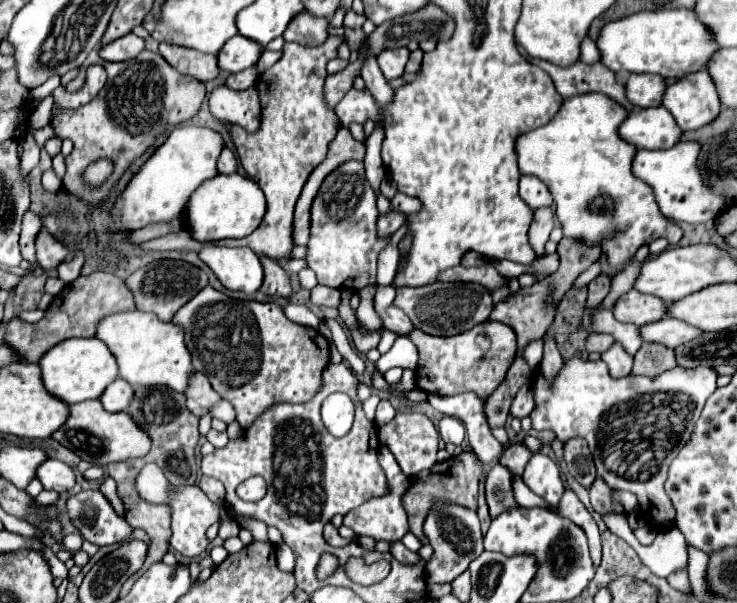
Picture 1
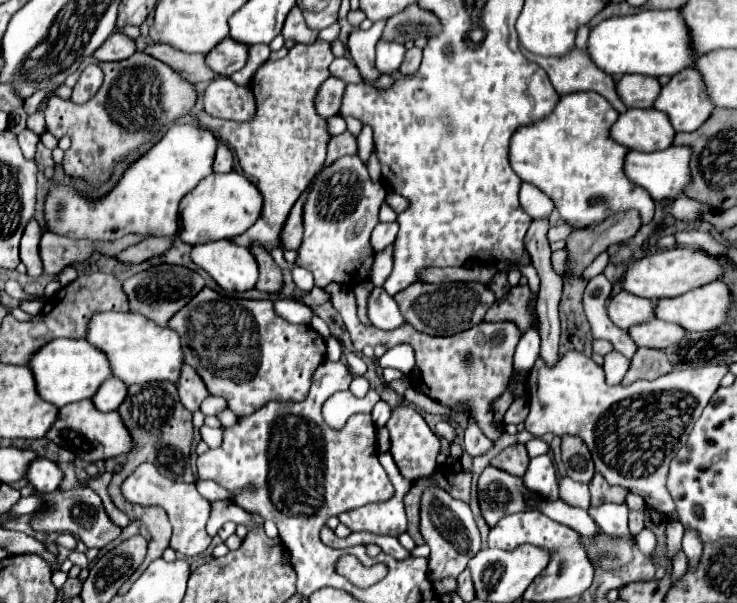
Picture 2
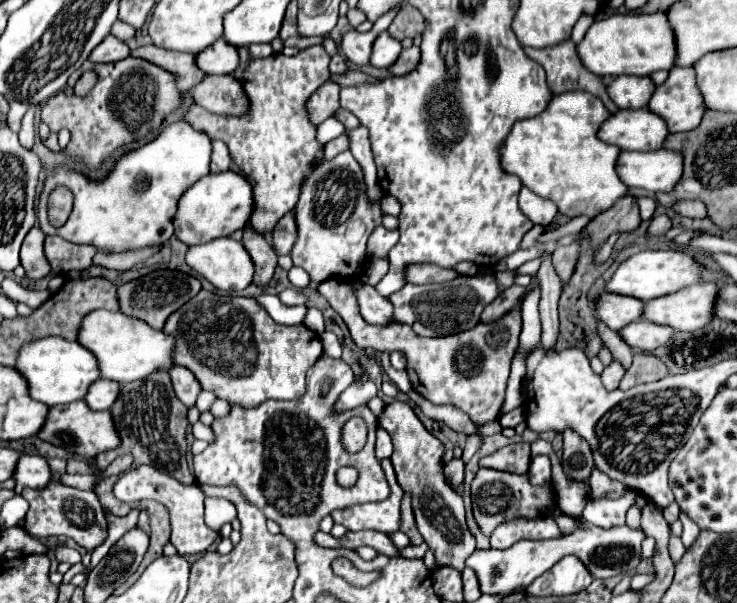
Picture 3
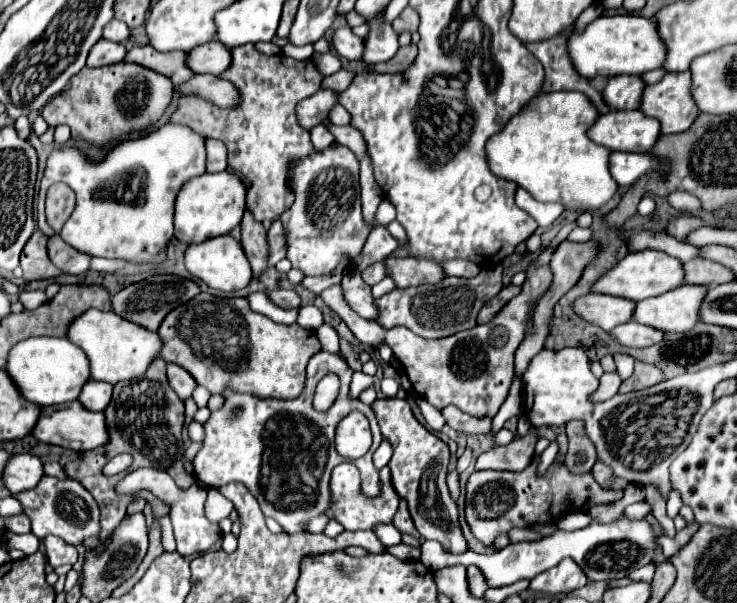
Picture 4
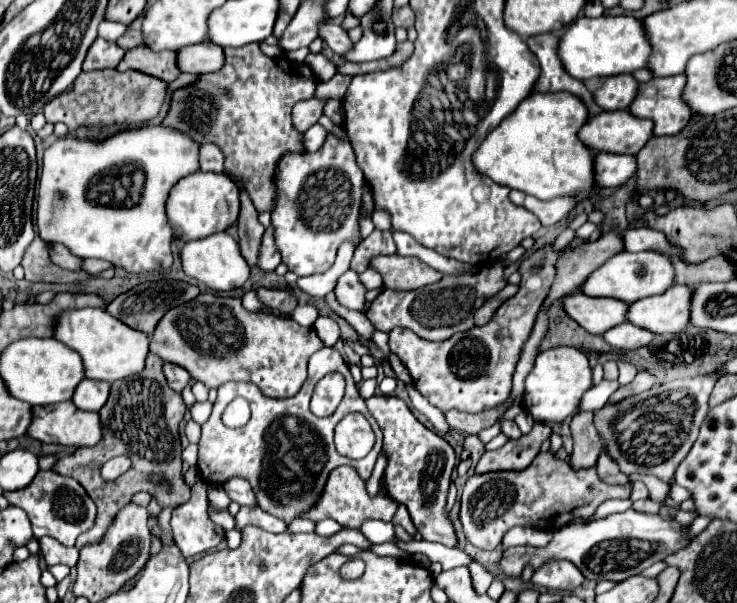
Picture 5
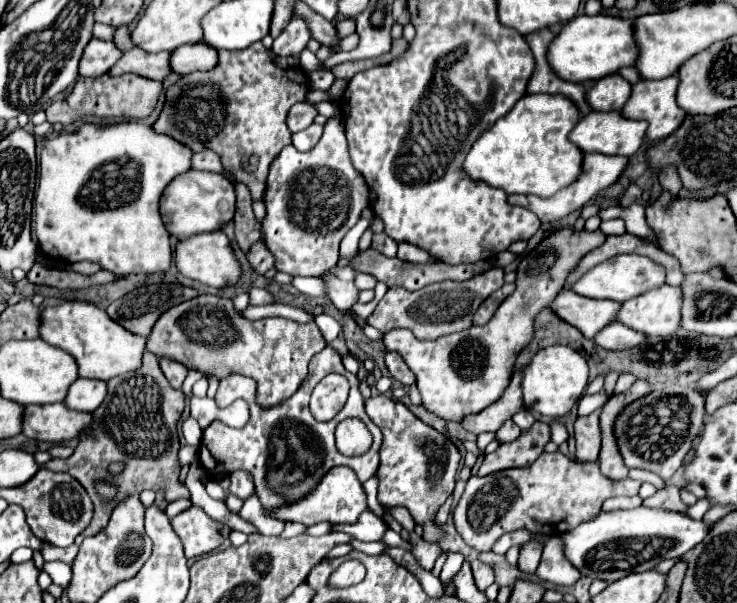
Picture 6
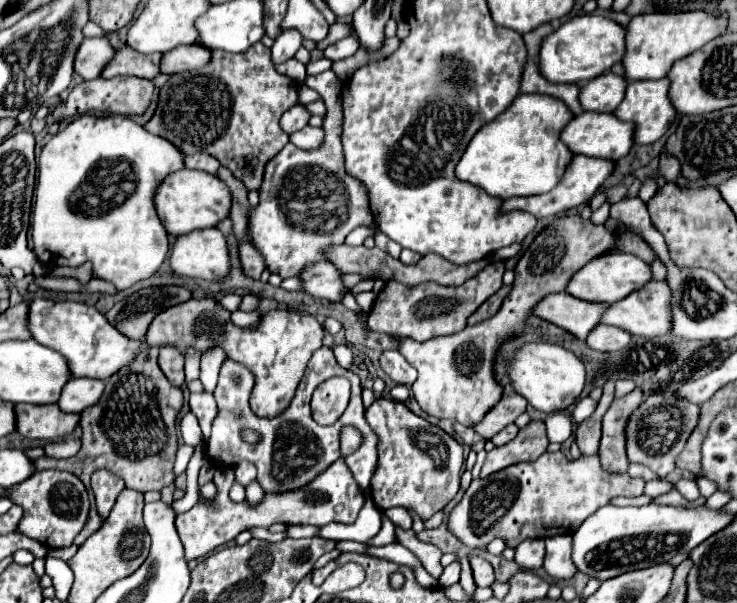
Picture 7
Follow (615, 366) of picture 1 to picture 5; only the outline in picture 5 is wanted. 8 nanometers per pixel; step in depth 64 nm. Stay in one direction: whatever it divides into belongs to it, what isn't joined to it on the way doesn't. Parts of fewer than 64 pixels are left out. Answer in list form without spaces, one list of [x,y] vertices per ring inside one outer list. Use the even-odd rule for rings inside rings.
[[[602,380],[598,386],[594,386],[590,392],[586,392],[582,396],[582,404],[580,404],[580,410],[596,410],[596,408],[602,408],[608,398],[618,390],[618,382],[616,380]]]

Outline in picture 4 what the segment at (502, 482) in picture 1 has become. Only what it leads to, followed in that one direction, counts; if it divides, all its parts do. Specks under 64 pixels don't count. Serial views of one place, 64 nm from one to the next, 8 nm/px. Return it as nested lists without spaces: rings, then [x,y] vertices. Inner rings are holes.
[[[528,466],[522,472],[498,472],[476,470],[466,484],[466,520],[472,534],[484,544],[492,544],[496,534],[510,532],[512,528],[526,528],[534,524],[554,524],[564,514],[564,500],[574,500],[574,510],[588,510],[600,502],[612,502],[622,498],[622,492],[602,490],[592,474],[576,476],[564,470],[564,466],[550,466],[550,472],[536,476],[536,470]]]

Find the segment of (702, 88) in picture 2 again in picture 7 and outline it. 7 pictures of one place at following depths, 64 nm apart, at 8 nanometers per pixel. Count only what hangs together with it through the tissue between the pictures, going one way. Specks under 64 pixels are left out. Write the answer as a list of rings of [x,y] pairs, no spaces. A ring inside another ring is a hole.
[[[668,78],[628,82],[626,96],[624,96],[620,108],[616,108],[614,114],[620,120],[626,120],[626,122],[634,122],[636,124],[636,144],[652,144],[652,142],[656,142],[676,122],[678,112],[676,112],[676,108],[670,102],[668,90],[670,90],[670,80]]]

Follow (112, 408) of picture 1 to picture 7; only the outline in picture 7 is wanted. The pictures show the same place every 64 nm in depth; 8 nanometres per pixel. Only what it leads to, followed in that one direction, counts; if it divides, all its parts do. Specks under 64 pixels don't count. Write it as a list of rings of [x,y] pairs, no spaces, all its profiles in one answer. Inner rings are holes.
[[[72,378],[64,386],[64,392],[58,400],[58,406],[64,412],[82,412],[84,408],[94,406],[104,392],[102,380],[88,380],[88,378]]]

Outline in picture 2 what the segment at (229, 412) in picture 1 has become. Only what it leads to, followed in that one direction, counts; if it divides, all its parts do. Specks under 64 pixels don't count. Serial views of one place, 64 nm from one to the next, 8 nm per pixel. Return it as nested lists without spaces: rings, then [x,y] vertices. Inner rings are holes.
[[[210,396],[210,398],[206,398],[204,402],[202,402],[202,412],[206,414],[206,416],[218,416],[220,412],[224,412],[228,408],[228,404],[226,404],[226,400],[224,398],[220,398],[220,396]]]

